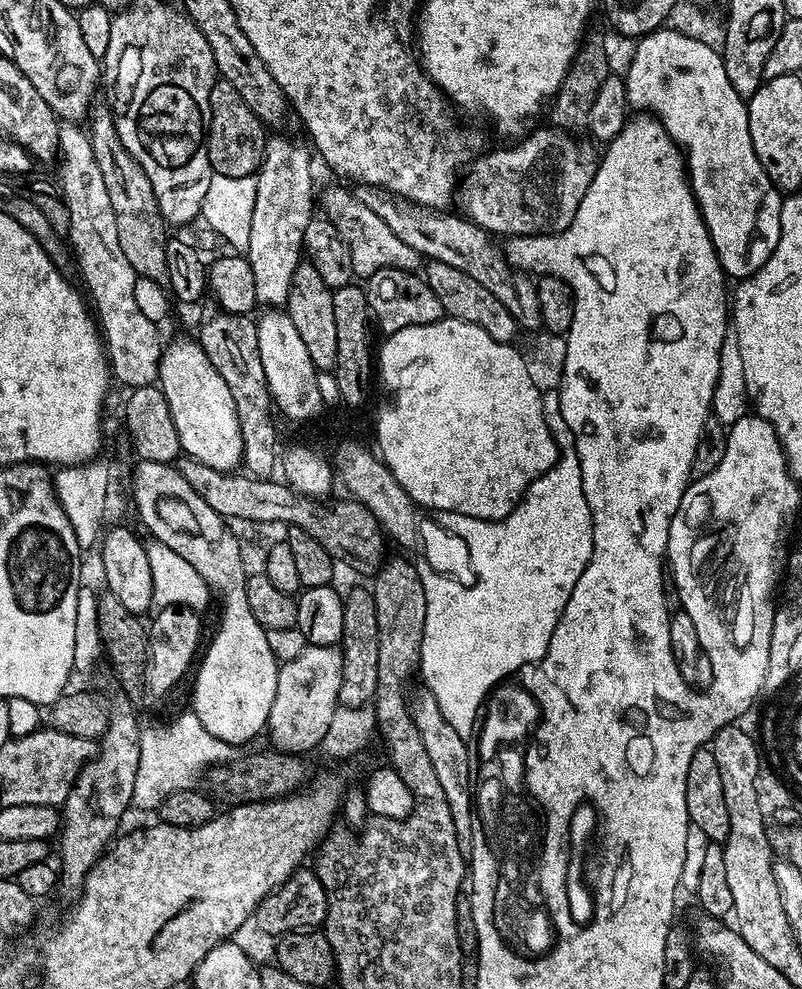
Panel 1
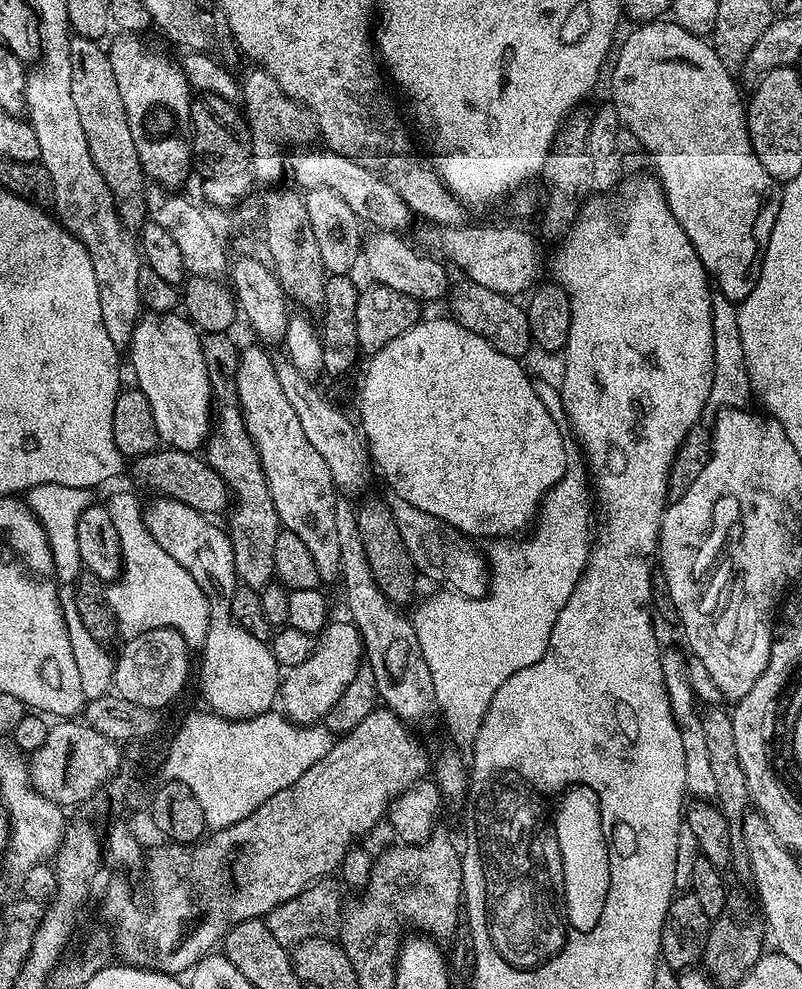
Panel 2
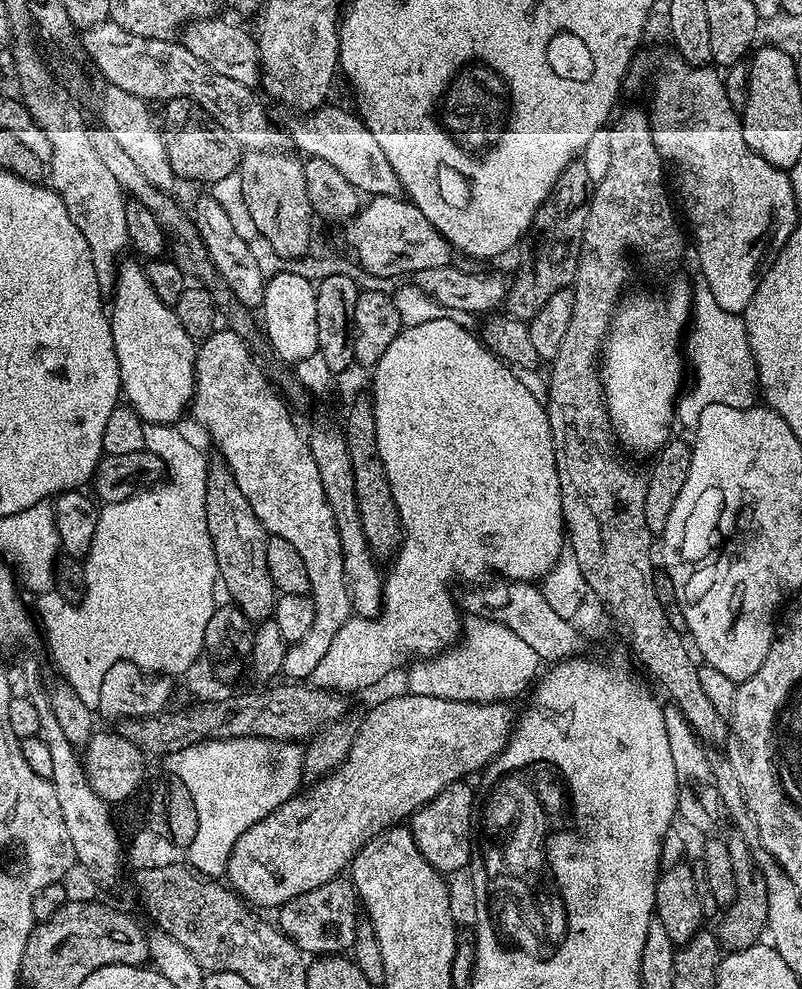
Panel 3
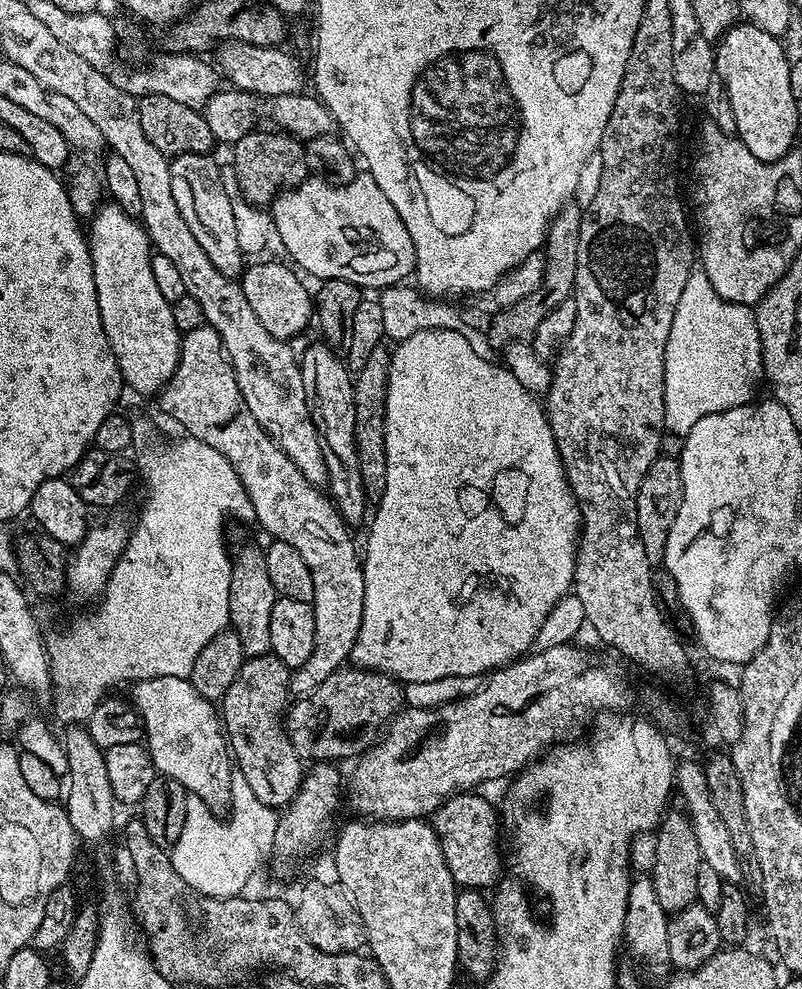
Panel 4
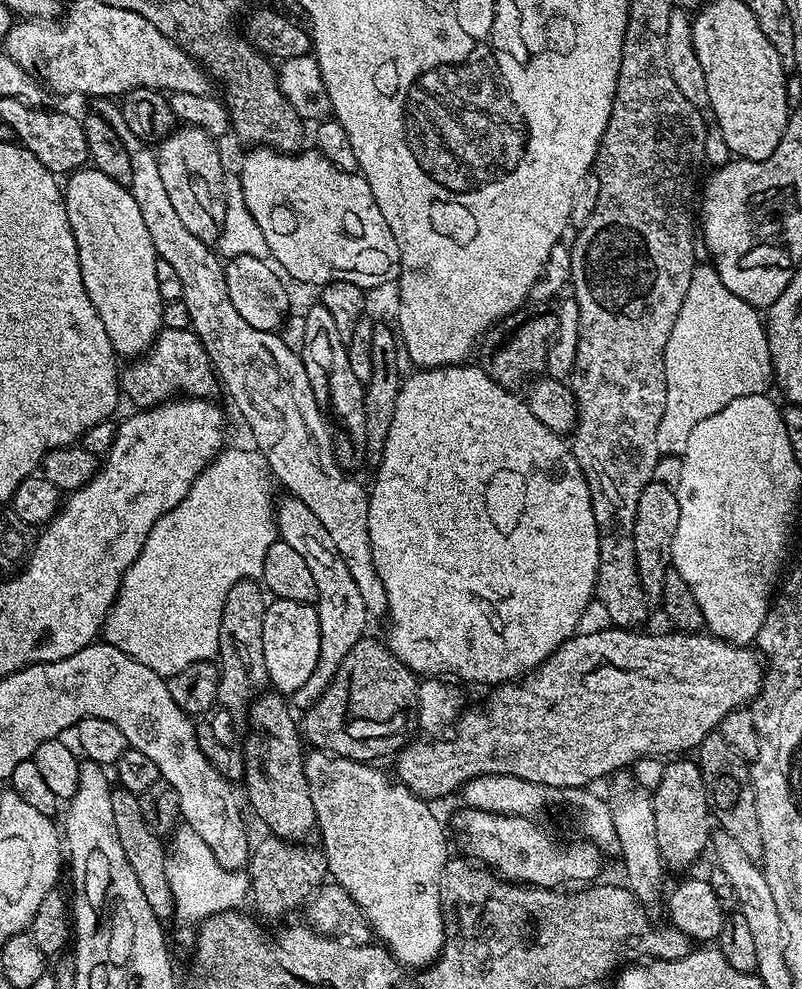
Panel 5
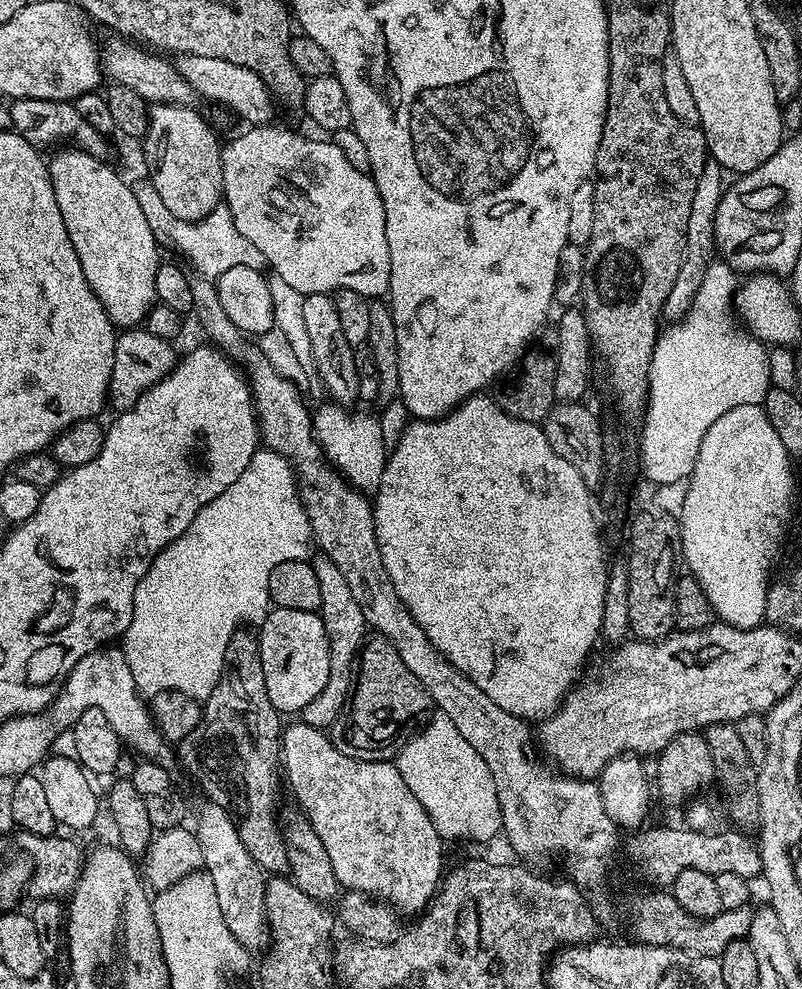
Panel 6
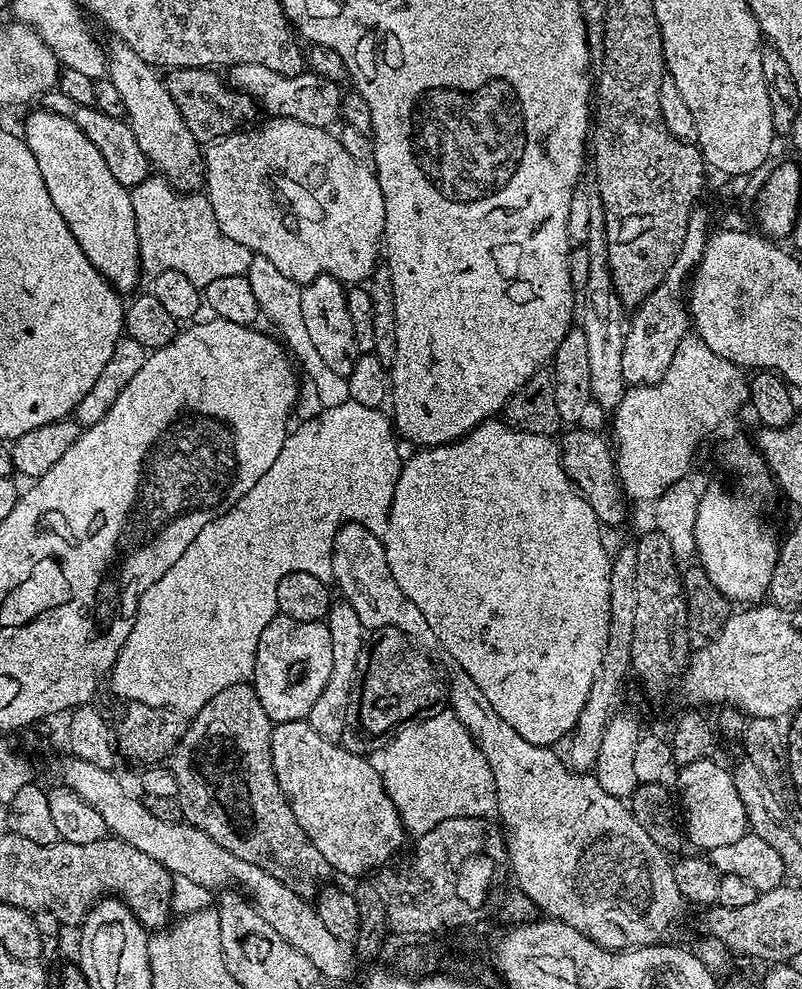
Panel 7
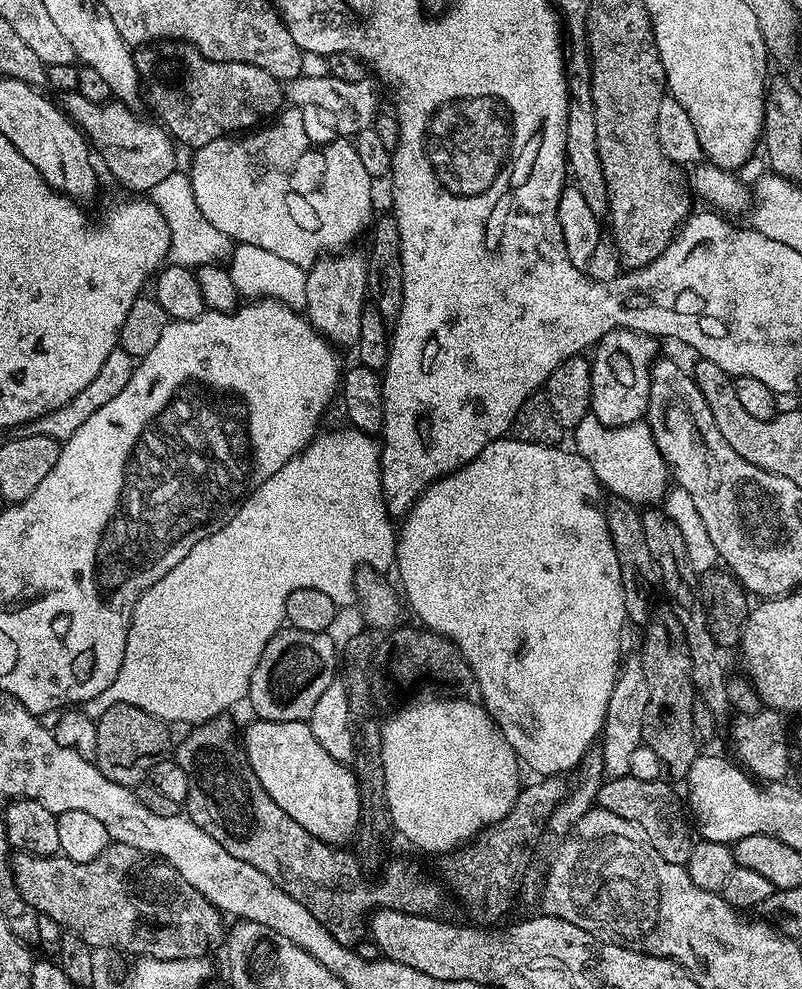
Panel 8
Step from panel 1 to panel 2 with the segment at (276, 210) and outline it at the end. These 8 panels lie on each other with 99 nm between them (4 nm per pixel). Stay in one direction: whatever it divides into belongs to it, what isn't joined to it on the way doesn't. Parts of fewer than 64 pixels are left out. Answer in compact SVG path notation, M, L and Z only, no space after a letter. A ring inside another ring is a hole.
M253 67L253 72L242 80L242 103L246 119L252 130L252 167L251 175L257 180L276 180L286 172L286 156L280 153L283 144L308 146L312 139L317 139L318 129L312 111L296 100L291 100L274 82L274 78L263 68Z

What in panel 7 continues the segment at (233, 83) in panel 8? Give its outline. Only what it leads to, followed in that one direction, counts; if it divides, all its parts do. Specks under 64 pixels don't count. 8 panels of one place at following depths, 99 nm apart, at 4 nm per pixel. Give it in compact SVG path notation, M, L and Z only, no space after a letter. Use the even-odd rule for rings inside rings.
M189 66L173 71L172 80L168 89L172 95L172 101L178 106L186 126L190 126L190 134L199 140L201 145L213 144L215 140L221 140L229 136L231 132L241 131L255 116L258 116L256 101L248 97L244 92L231 87L226 83L225 77L208 68L195 68Z

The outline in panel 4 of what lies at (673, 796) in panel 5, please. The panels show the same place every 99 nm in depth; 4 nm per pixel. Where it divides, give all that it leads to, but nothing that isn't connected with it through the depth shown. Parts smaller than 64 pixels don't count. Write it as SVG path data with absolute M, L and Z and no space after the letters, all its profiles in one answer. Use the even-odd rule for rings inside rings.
M669 809L661 819L655 836L654 866L650 879L654 882L655 894L664 912L673 916L686 906L697 903L698 870L703 860L692 823L683 811Z

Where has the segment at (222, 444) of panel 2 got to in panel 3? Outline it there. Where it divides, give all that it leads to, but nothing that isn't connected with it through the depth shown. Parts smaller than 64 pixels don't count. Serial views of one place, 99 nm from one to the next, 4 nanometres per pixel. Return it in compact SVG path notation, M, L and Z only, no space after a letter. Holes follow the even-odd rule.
M223 462L213 463L208 470L206 486L206 526L216 555L219 583L228 591L227 599L253 622L269 619L276 610L278 590L266 570L266 546L270 534L263 522L250 510L246 494L238 488L234 474Z

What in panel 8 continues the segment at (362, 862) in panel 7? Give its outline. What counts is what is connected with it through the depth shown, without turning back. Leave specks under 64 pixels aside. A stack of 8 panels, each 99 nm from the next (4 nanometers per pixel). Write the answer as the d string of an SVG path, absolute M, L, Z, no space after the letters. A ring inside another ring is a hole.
M253 719L253 724L242 732L242 747L252 772L258 778L262 790L302 826L314 838L333 846L344 846L360 826L360 784L356 780L355 771L347 763L330 758L322 746L318 746L318 738L303 720L298 722L274 722L273 720Z

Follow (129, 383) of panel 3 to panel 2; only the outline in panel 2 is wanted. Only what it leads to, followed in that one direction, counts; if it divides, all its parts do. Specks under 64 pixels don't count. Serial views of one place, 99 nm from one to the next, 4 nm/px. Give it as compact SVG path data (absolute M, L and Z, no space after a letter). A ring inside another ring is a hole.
M176 312L141 315L132 335L131 352L135 387L146 394L163 443L178 451L203 449L214 424L214 397L204 361L204 341L196 325L187 315Z

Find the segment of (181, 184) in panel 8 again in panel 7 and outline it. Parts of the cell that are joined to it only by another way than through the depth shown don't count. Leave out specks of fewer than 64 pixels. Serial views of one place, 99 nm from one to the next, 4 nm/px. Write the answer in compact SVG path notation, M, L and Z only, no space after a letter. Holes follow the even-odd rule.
M149 176L132 188L130 194L138 231L141 271L147 277L177 270L203 290L219 278L247 275L254 253L232 238L226 238L205 195L178 192L161 176Z

